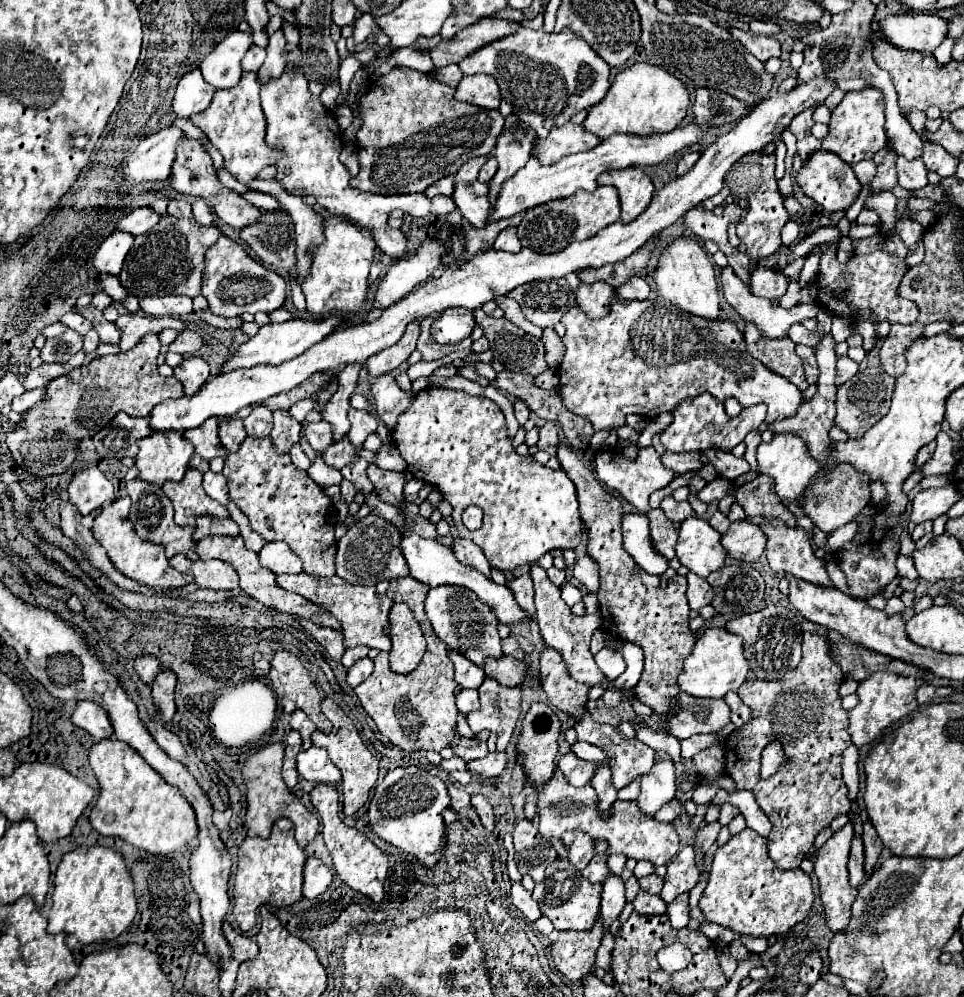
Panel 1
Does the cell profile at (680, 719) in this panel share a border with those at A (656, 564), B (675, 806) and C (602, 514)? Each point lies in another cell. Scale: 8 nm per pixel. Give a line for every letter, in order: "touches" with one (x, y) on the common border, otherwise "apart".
A: apart
B: apart
C: touches (675, 705)

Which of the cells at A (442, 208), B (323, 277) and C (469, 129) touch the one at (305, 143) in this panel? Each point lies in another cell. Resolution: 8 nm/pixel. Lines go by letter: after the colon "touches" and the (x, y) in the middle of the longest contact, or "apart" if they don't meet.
A: touches (431, 205)
B: touches (355, 224)
C: touches (381, 193)

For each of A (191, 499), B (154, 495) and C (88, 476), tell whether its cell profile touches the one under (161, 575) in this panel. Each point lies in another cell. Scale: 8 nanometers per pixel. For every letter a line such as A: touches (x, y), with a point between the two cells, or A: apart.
A: apart
B: touches (139, 536)
C: touches (104, 505)

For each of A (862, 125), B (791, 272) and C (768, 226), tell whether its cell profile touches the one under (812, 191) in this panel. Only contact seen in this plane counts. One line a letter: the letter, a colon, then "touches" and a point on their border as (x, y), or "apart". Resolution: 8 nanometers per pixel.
A: touches (836, 155)
B: apart
C: apart

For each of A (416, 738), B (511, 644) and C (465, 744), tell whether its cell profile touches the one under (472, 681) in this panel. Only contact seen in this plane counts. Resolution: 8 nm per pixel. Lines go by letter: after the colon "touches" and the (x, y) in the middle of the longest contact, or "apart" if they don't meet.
A: touches (452, 665)
B: apart
C: apart

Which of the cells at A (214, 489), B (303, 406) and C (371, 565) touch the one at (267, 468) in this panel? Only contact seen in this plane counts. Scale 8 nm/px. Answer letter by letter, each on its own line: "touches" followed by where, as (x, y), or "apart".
A: touches (227, 486)
B: apart
C: touches (335, 557)

